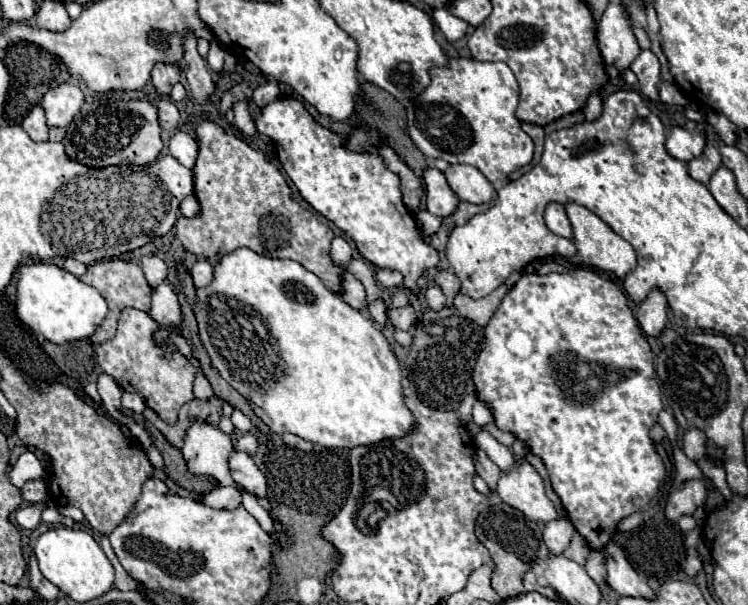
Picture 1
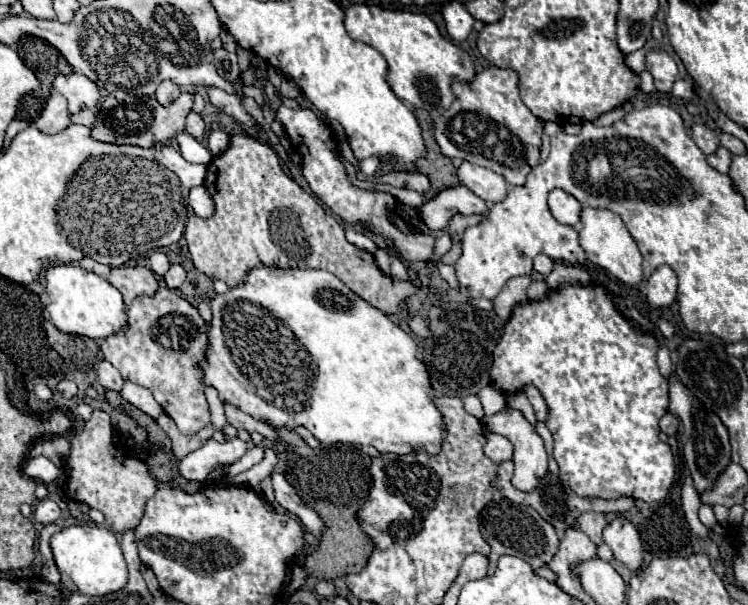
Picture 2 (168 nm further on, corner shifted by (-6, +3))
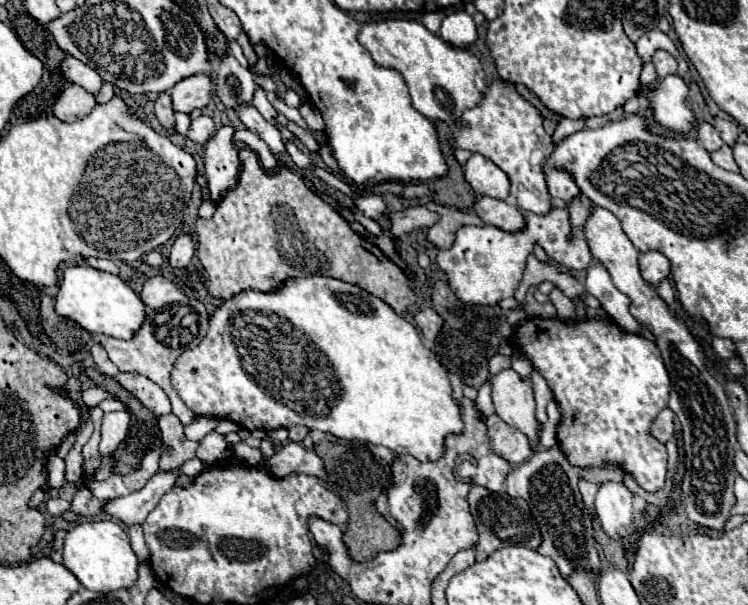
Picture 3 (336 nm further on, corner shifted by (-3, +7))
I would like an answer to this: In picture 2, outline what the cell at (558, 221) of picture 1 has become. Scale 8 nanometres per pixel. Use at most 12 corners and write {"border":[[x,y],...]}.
{"border":[[563,189],[549,193],[553,217],[569,227],[579,223],[581,203]]}

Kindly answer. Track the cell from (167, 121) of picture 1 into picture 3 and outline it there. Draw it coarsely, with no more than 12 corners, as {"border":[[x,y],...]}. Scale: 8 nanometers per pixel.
{"border":[[200,115],[192,121],[186,137],[204,143],[214,135],[212,117]]}

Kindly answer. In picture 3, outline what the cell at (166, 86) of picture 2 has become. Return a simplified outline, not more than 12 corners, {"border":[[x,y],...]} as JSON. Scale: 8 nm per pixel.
{"border":[[168,93],[156,99],[156,117],[172,133],[174,109]]}

